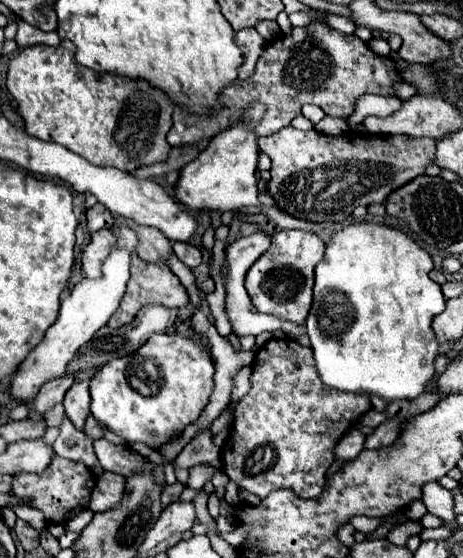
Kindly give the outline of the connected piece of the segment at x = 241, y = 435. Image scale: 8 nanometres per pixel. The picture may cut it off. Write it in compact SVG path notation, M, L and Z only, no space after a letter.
M273 338L261 346L255 356L251 390L237 404L233 428L221 446L223 472L241 490L255 494L259 500L279 488L291 488L299 498L317 498L323 492L325 474L333 464L335 444L369 408L369 396L361 392L341 392L321 384L317 370L313 368L311 348L303 348L295 340Z

